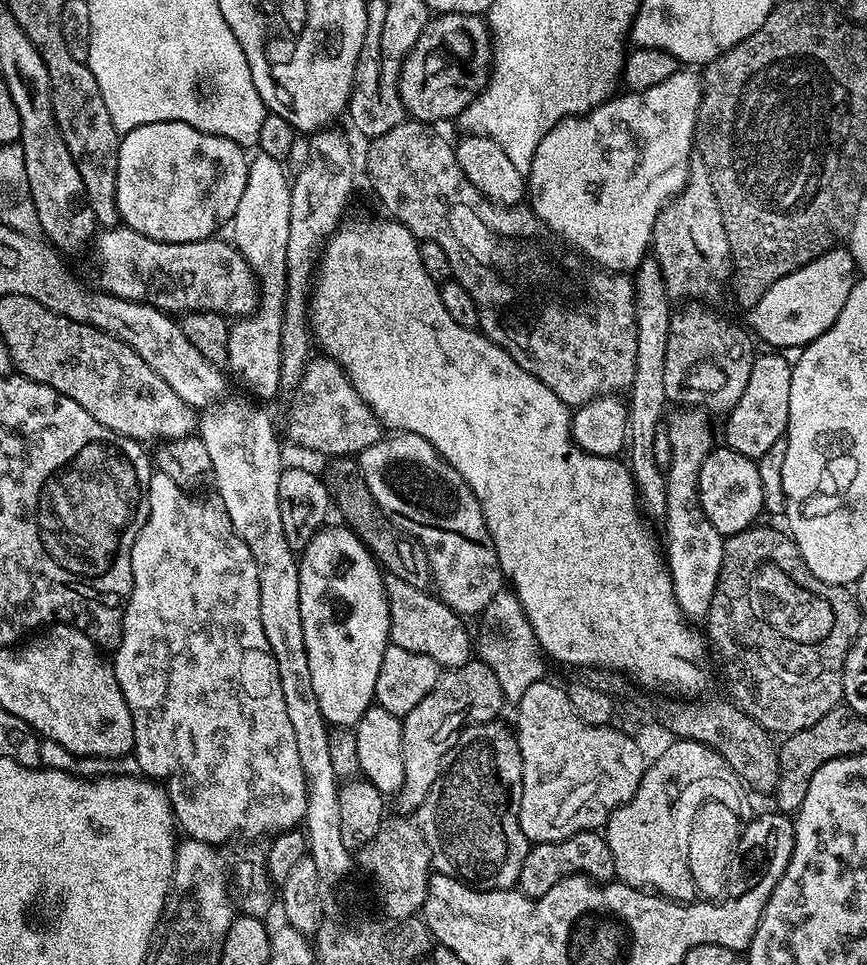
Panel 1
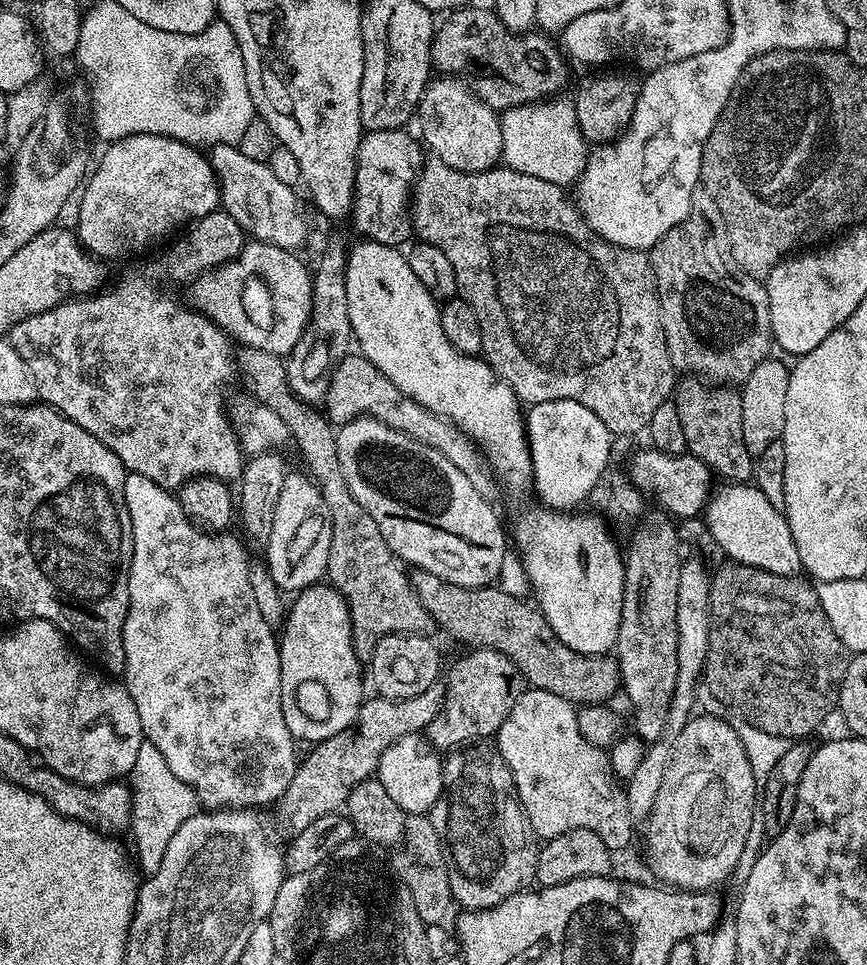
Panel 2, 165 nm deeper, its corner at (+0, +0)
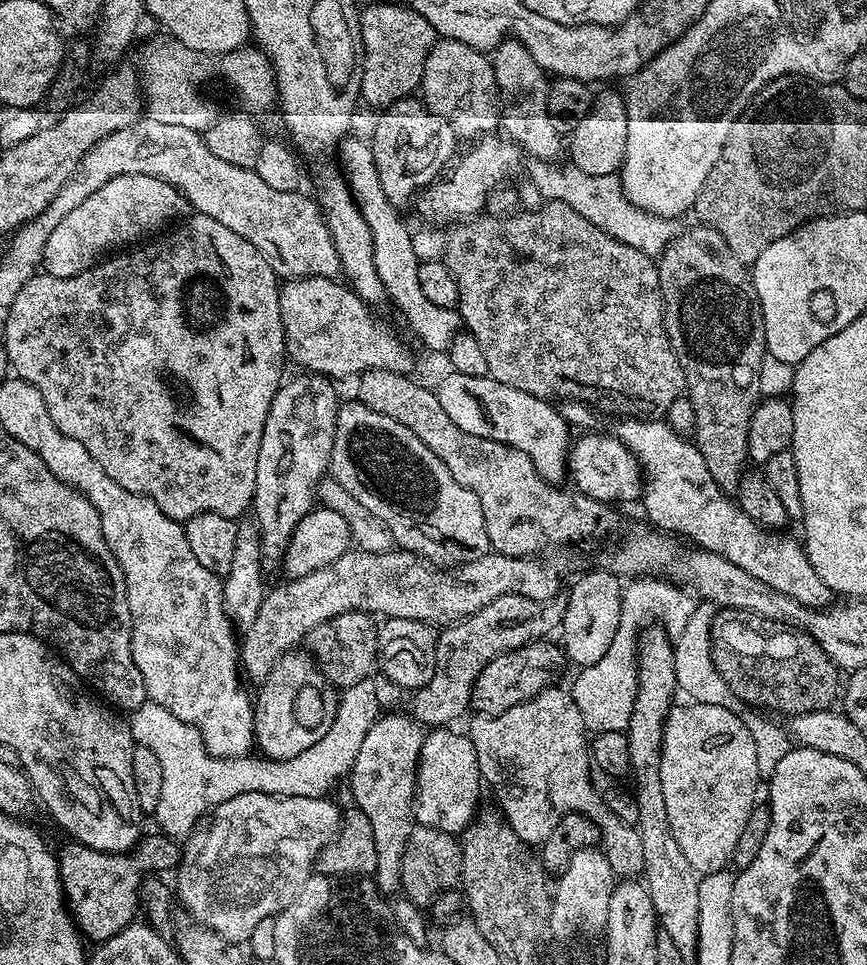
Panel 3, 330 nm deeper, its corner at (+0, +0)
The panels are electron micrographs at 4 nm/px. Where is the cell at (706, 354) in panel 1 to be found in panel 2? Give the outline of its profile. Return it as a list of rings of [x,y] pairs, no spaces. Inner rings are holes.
[[[684,378],[675,389],[674,403],[682,417],[688,452],[712,469],[719,479],[721,476],[721,481],[751,481],[754,453],[746,450],[746,442],[742,442],[740,392],[732,386],[709,386],[696,378]]]

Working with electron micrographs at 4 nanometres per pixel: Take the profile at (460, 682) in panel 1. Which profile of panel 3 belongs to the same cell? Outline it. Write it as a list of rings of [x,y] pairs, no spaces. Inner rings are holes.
[[[548,638],[536,640],[533,644],[523,644],[521,648],[494,657],[474,682],[471,707],[485,716],[497,716],[510,710],[510,706],[518,706],[553,687],[564,672],[566,657],[563,647],[552,642]]]

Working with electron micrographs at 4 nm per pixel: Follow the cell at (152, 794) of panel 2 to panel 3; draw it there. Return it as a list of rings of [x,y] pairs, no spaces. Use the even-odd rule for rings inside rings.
[[[369,678],[362,682],[354,682],[354,686],[343,689],[339,693],[336,706],[334,726],[310,750],[302,750],[302,754],[294,754],[289,760],[270,760],[259,758],[252,760],[248,756],[233,756],[231,760],[222,760],[218,756],[212,756],[206,749],[198,730],[182,718],[174,718],[166,706],[158,706],[153,700],[145,700],[142,706],[138,706],[128,720],[128,728],[132,732],[133,741],[136,744],[146,746],[146,750],[154,750],[158,763],[162,766],[162,799],[158,801],[154,813],[154,819],[160,823],[159,831],[163,835],[173,838],[187,838],[192,831],[222,802],[230,802],[230,798],[238,798],[238,794],[250,794],[261,792],[262,794],[274,794],[275,796],[297,796],[298,798],[327,797],[328,792],[340,779],[347,777],[354,766],[354,758],[358,754],[358,746],[362,746],[362,738],[374,726],[374,722],[380,719],[380,688]]]

